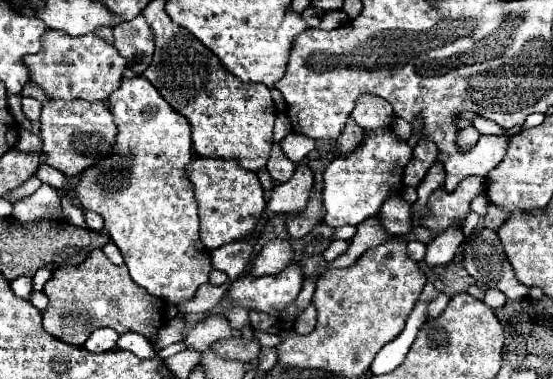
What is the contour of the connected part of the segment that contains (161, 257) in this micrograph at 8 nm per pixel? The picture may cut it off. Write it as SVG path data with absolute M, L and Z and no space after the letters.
M132 77L132 79L124 79L122 85L110 95L108 99L110 103L110 111L114 115L114 123L116 123L116 129L118 129L118 135L116 135L116 143L112 147L112 153L108 157L104 157L102 161L96 161L90 169L86 169L86 173L80 173L78 175L78 185L74 189L74 197L80 201L82 209L86 211L94 211L98 215L102 215L104 219L104 229L108 231L110 239L116 243L116 247L120 249L122 257L124 257L124 263L128 265L130 269L130 277L140 285L144 287L150 295L154 297L160 297L164 301L170 301L170 303L182 303L182 301L188 301L192 299L192 295L196 293L196 289L204 283L208 283L208 273L212 271L212 263L210 263L210 251L200 243L200 237L198 237L198 205L196 205L196 199L194 199L194 191L192 191L192 185L188 181L188 175L186 175L186 167L190 165L192 161L192 141L190 141L190 125L188 121L184 121L186 117L182 117L180 113L174 113L174 109L170 109L170 105L166 105L166 101L162 101L160 93L154 89L154 85L150 85L150 81L146 81L146 77Z

